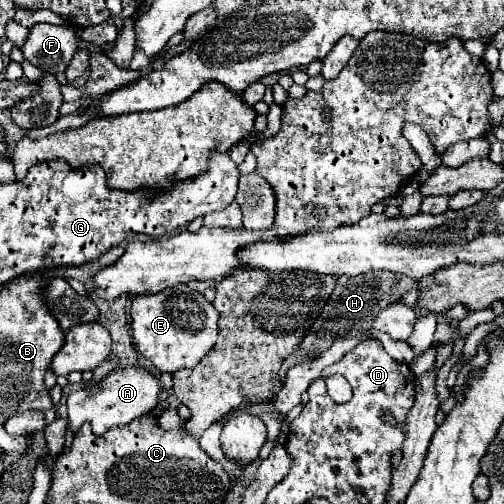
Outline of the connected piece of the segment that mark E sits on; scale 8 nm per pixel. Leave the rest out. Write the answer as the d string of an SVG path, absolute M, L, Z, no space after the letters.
M174 285L166 291L154 295L136 295L132 301L132 331L138 351L152 361L160 373L176 373L184 367L196 367L200 359L214 347L218 339L218 311L212 303L204 299L202 293L190 289L188 285Z

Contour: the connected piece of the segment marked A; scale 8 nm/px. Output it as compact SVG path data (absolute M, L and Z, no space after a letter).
M124 367L120 371L110 373L104 381L98 383L88 383L88 387L72 391L66 399L68 405L68 425L76 433L86 421L90 421L92 431L96 435L102 435L110 427L116 425L128 425L136 417L142 417L144 413L152 411L158 405L158 395L162 391L172 389L172 375L160 375L154 377L148 369L144 367Z

